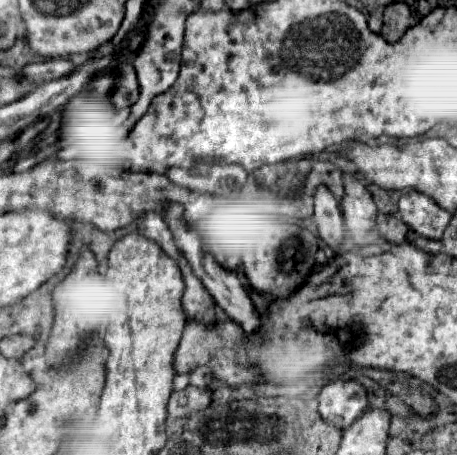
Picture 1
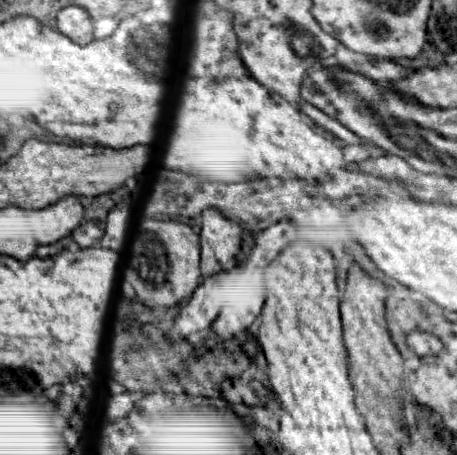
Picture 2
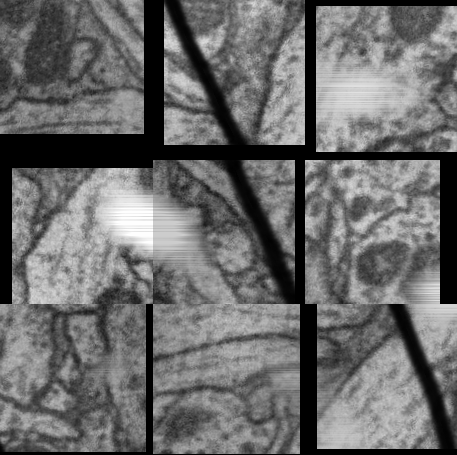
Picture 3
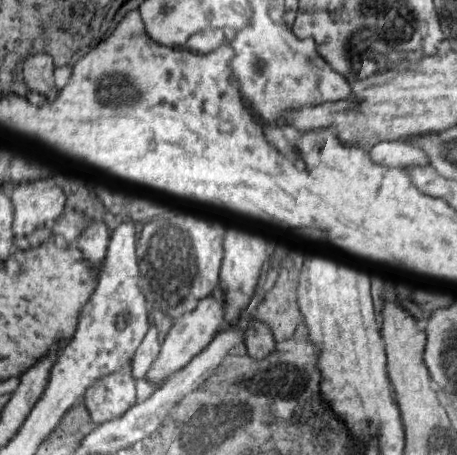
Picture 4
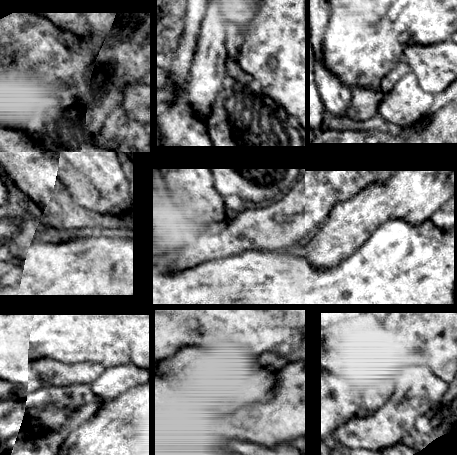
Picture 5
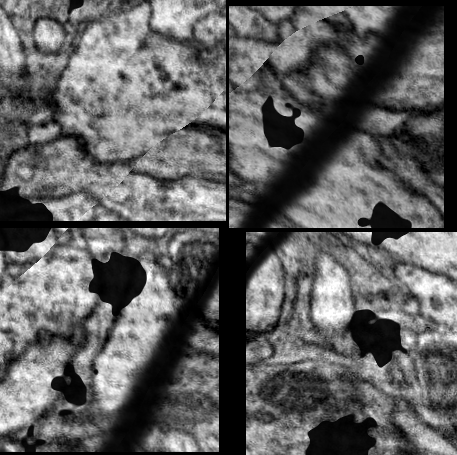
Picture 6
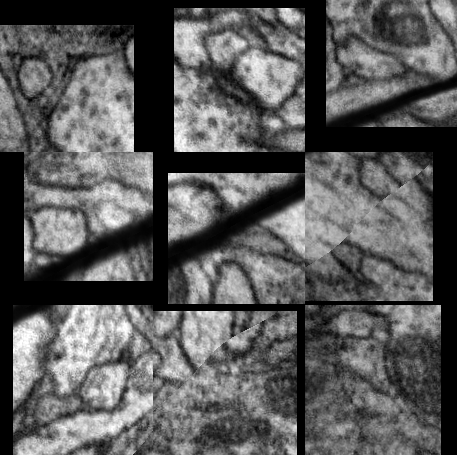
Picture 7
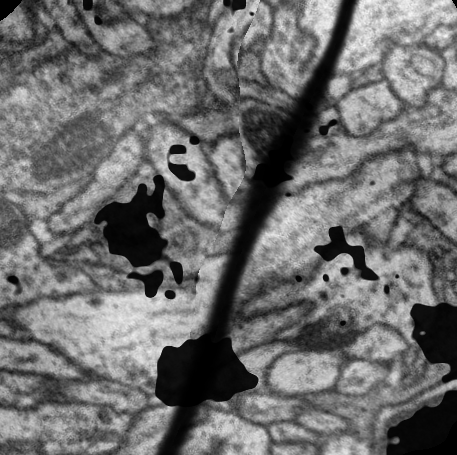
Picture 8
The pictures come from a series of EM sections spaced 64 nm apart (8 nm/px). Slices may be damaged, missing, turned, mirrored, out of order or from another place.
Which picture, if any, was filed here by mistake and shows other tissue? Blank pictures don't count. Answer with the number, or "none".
none

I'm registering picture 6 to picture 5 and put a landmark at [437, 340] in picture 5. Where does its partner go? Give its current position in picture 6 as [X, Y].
[132, 36]

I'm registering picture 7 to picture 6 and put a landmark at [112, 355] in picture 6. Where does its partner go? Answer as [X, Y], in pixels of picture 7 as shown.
[61, 346]

